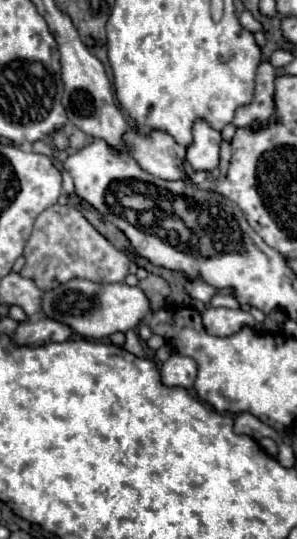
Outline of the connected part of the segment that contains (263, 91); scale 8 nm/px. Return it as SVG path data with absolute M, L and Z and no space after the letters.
M274 68L272 74L256 74L256 92L250 106L240 108L232 120L236 128L260 130L270 124L276 112L274 104Z

